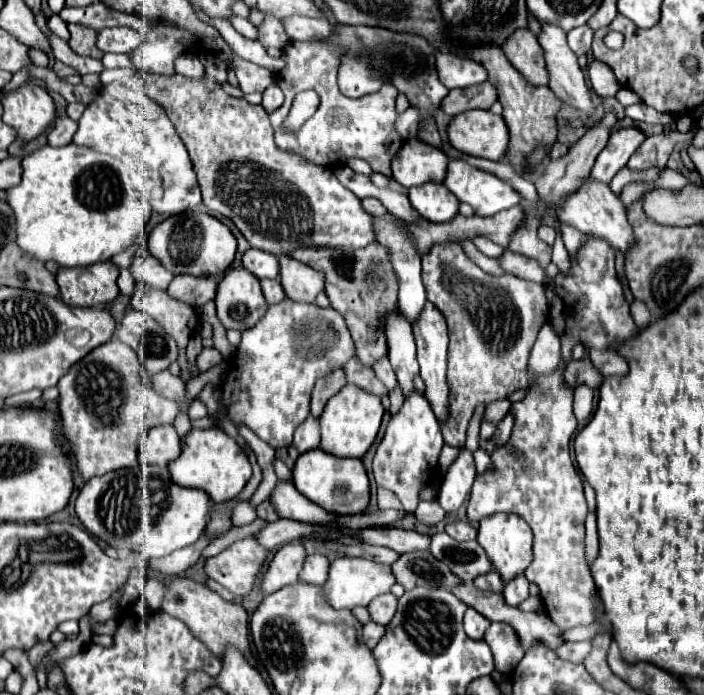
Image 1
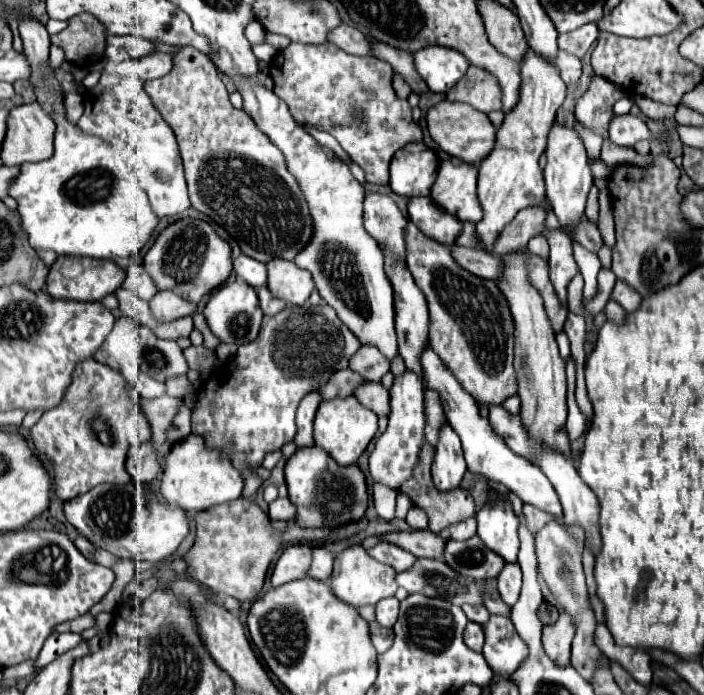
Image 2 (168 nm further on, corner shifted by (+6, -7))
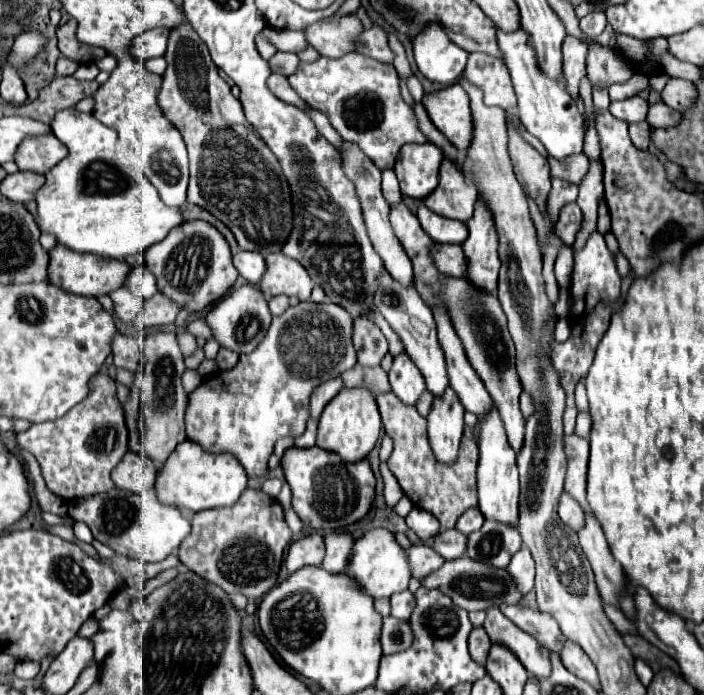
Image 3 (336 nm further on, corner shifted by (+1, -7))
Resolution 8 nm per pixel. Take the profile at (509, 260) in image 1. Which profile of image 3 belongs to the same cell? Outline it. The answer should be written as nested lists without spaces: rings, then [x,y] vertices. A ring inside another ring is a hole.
[[[435,244],[431,248],[439,272],[447,276],[467,276],[467,260],[461,246],[455,244]]]

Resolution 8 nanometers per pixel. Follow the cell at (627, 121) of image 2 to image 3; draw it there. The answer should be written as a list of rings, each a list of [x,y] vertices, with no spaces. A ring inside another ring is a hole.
[[[639,96],[629,98],[629,100],[623,100],[623,102],[611,102],[609,112],[611,112],[613,116],[617,116],[619,120],[625,120],[627,124],[643,122],[648,112],[648,102],[645,102],[645,100],[639,98]]]

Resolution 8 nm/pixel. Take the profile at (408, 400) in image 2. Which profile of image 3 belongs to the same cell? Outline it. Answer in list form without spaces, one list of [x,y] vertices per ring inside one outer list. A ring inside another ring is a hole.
[[[407,354],[395,356],[395,362],[389,370],[389,382],[393,394],[407,406],[415,406],[425,390],[425,380]]]

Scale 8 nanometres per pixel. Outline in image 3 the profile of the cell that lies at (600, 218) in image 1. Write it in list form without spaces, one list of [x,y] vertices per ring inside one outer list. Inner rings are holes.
[[[521,28],[511,34],[497,30],[497,44],[505,56],[505,64],[509,68],[509,74],[511,74],[511,80],[515,86],[515,94],[519,100],[521,122],[533,136],[537,136],[543,142],[549,156],[553,156],[557,160],[565,160],[569,156],[581,154],[583,152],[583,116],[577,110],[577,106],[573,104],[573,100],[567,96],[563,86],[549,80],[537,68],[537,60],[533,56],[535,52],[527,46],[527,40],[529,40],[529,36]]]

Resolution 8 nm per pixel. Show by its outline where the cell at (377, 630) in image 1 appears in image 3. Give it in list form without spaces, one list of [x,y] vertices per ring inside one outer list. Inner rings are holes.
[[[393,616],[383,618],[383,628],[381,628],[381,646],[383,654],[395,654],[405,648],[409,648],[413,642],[413,632],[407,622],[401,622]]]

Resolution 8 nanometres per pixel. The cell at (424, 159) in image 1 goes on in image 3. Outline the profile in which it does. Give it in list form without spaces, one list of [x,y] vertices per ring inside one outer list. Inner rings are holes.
[[[405,144],[399,150],[393,168],[401,184],[401,192],[419,200],[429,196],[437,188],[441,162],[443,152],[435,144]]]

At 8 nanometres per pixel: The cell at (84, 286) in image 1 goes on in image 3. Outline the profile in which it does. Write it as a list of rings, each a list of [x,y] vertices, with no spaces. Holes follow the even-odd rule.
[[[57,244],[51,252],[51,262],[49,262],[49,282],[63,288],[65,292],[81,294],[81,296],[101,296],[101,294],[111,294],[113,290],[121,288],[127,280],[127,274],[131,266],[123,260],[105,260],[89,254],[79,254],[73,252],[61,244]]]

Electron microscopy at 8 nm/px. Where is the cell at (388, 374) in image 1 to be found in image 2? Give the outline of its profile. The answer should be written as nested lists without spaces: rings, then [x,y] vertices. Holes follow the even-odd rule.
[[[362,344],[362,348],[350,360],[350,368],[370,382],[380,382],[380,378],[390,370],[390,362],[374,346]]]

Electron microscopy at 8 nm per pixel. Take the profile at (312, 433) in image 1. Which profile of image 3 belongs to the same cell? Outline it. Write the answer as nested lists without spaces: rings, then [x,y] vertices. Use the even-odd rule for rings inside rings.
[[[333,378],[333,380],[329,380],[329,382],[319,384],[319,386],[313,390],[313,394],[311,394],[309,416],[311,416],[313,420],[319,420],[323,408],[329,404],[329,400],[333,400],[333,398],[339,394],[341,388],[343,388],[343,382],[341,382],[339,378]]]

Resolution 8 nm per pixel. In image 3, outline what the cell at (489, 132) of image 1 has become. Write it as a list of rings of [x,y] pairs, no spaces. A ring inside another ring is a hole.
[[[453,84],[435,94],[423,96],[423,106],[429,112],[435,128],[461,152],[473,142],[473,114],[467,92]]]

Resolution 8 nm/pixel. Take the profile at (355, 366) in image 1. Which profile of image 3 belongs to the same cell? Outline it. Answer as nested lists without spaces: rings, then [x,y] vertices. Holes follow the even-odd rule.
[[[393,392],[377,394],[375,396],[385,432],[393,438],[393,454],[389,456],[387,464],[393,476],[397,478],[403,492],[409,496],[409,500],[427,512],[431,512],[439,522],[441,528],[453,528],[457,518],[467,510],[477,506],[477,460],[479,460],[479,448],[473,442],[471,428],[465,428],[461,448],[459,448],[459,460],[453,466],[441,466],[429,446],[427,440],[427,420],[419,416],[419,412],[411,406],[405,406]]]

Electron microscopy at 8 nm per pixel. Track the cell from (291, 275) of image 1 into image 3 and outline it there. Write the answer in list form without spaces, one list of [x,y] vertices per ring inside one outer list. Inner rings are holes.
[[[279,252],[269,254],[265,262],[267,270],[259,282],[259,288],[267,298],[285,294],[285,296],[297,296],[299,300],[309,300],[313,282],[307,270],[297,260]]]

